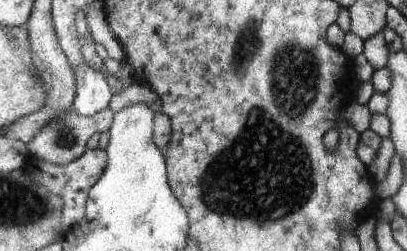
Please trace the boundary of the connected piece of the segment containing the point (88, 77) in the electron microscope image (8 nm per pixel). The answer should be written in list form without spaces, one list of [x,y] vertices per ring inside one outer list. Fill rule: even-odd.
[[[84,60],[75,72],[75,95],[72,109],[82,116],[94,116],[108,107],[113,93],[102,72],[94,70]]]

